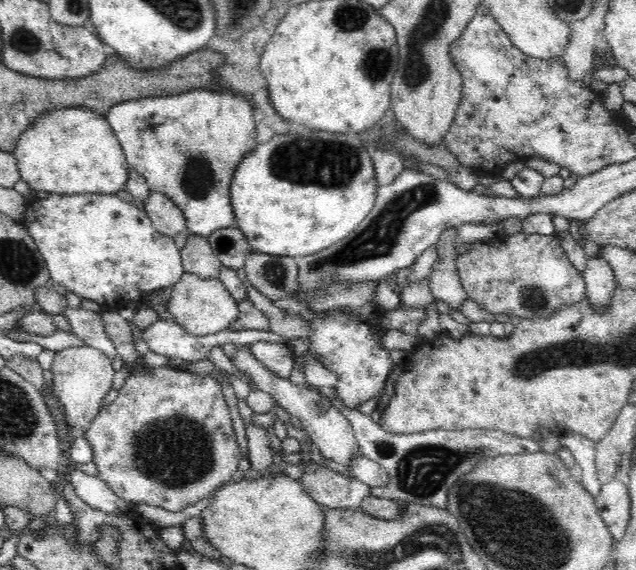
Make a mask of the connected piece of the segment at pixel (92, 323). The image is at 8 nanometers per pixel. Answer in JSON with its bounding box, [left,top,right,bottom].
[62,307,119,361]

